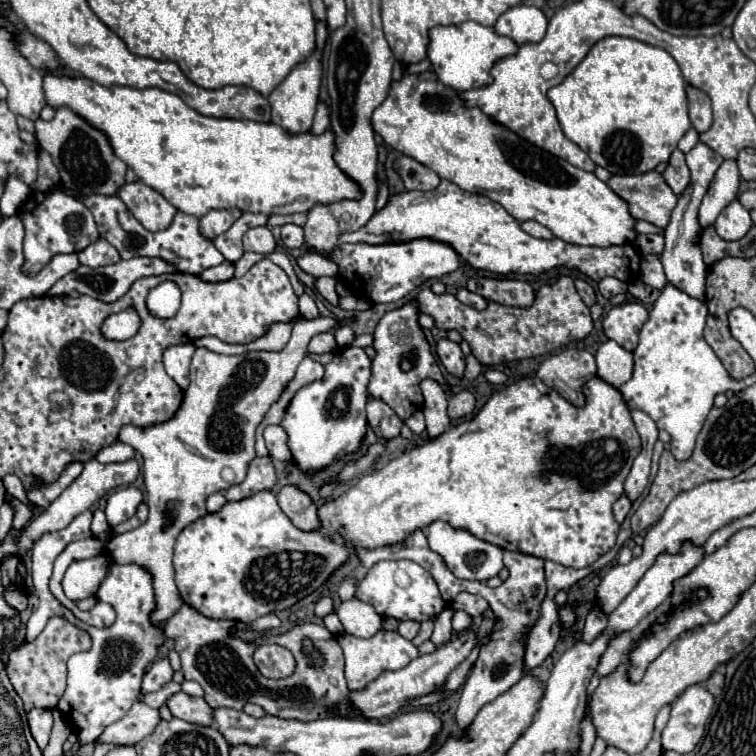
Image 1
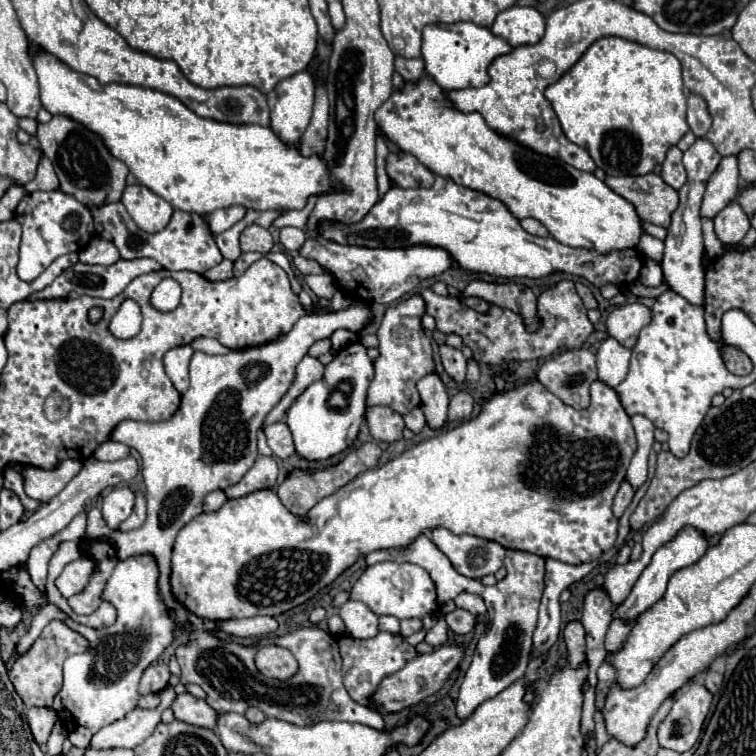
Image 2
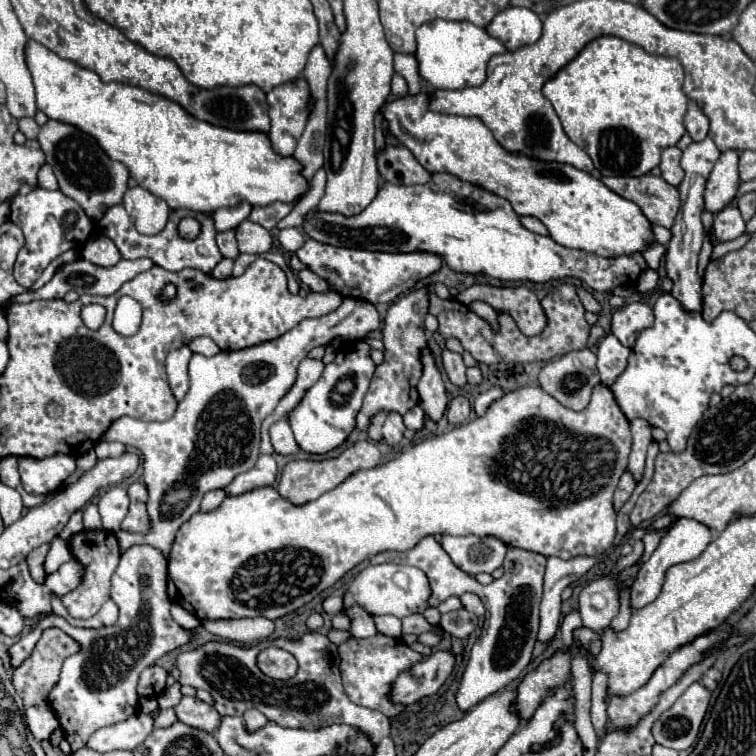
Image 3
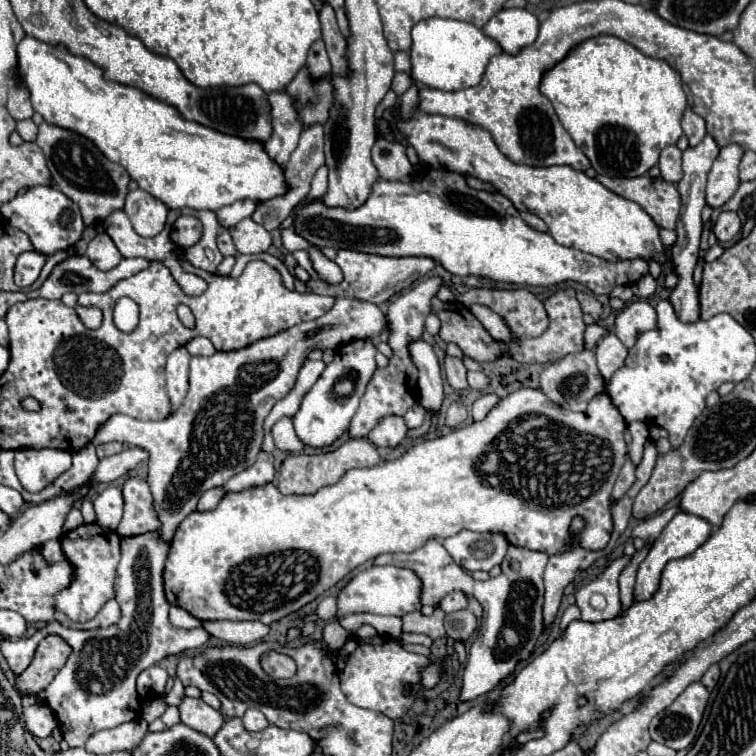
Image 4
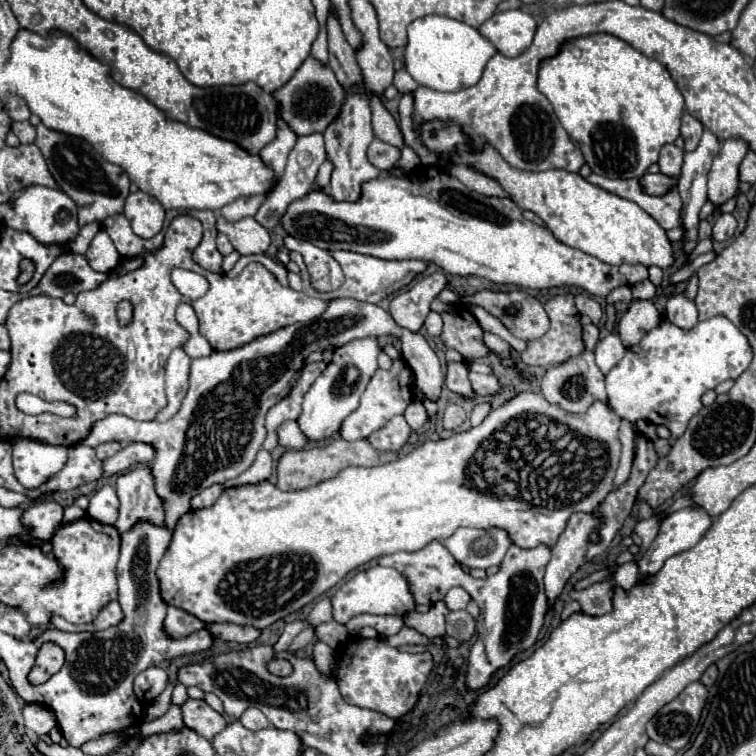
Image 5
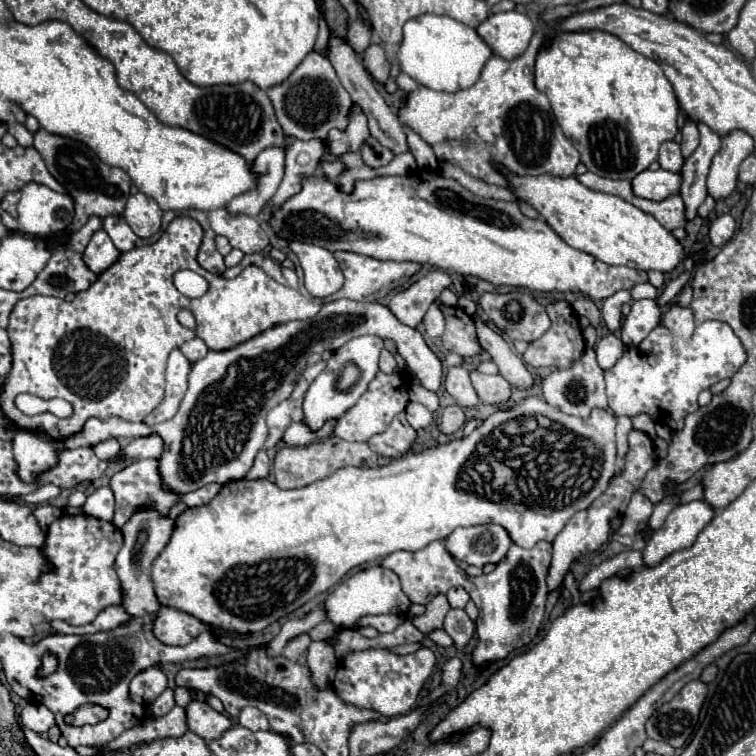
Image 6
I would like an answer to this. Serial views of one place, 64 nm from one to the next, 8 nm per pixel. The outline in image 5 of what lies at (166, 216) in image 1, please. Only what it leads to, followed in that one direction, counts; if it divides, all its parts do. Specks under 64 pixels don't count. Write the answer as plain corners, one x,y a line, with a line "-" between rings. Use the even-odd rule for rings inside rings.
138,190
138,192
134,192
126,198
124,216
130,220
132,230
140,238
156,236
162,230
162,224
164,224
162,204
154,196
150,196
142,190

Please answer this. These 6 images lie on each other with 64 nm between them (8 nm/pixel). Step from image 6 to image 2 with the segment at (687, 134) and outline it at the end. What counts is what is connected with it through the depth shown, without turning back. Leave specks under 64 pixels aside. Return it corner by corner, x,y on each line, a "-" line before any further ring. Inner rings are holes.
692,92
688,94
688,126
696,134
696,138
702,138
712,126
708,104
704,102
702,96
692,94

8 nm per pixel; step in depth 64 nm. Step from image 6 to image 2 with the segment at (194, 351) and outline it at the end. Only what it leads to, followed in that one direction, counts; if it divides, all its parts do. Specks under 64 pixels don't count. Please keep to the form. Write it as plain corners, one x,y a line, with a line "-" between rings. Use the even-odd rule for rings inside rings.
196,338
192,342
192,348
200,350
200,352
208,352
208,354
228,354
228,352
232,352
232,350
228,350
226,346
222,346
214,338

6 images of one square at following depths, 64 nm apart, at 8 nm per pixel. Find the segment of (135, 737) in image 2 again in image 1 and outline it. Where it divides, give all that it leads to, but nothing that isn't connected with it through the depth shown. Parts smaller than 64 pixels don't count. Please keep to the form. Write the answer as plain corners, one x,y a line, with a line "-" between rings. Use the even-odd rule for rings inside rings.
138,700
124,718
118,722
110,724
98,742
112,742
112,744
122,744
122,746
134,746
138,744
144,736
152,734
156,724
160,724
160,714
158,710
150,708
142,700

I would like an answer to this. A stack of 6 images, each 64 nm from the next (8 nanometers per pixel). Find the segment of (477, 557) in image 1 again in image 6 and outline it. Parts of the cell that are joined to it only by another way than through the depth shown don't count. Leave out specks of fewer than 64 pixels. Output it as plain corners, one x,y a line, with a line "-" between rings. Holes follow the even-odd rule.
498,524
456,528
446,538
446,548
456,560
480,568
486,564
498,564
510,546
512,540
508,532

